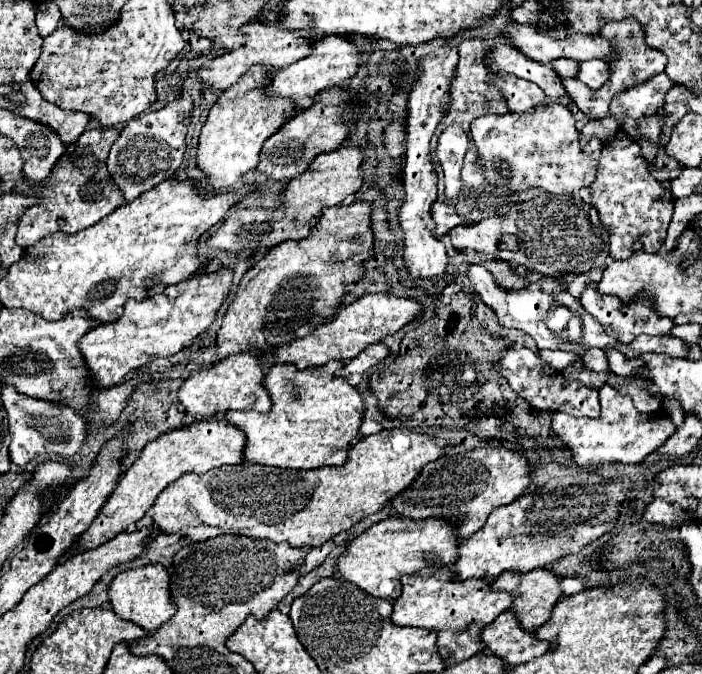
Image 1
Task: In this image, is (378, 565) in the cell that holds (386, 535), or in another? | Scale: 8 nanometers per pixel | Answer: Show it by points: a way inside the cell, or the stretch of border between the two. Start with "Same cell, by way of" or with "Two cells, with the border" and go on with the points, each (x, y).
Same cell, by way of (383, 559)

